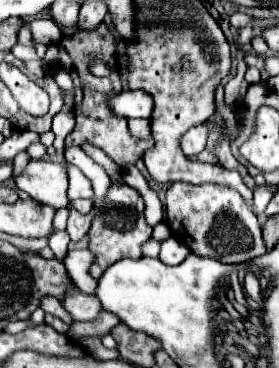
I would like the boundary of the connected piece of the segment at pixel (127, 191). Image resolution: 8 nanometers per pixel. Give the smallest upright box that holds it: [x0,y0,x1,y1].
[89,183,151,279]

